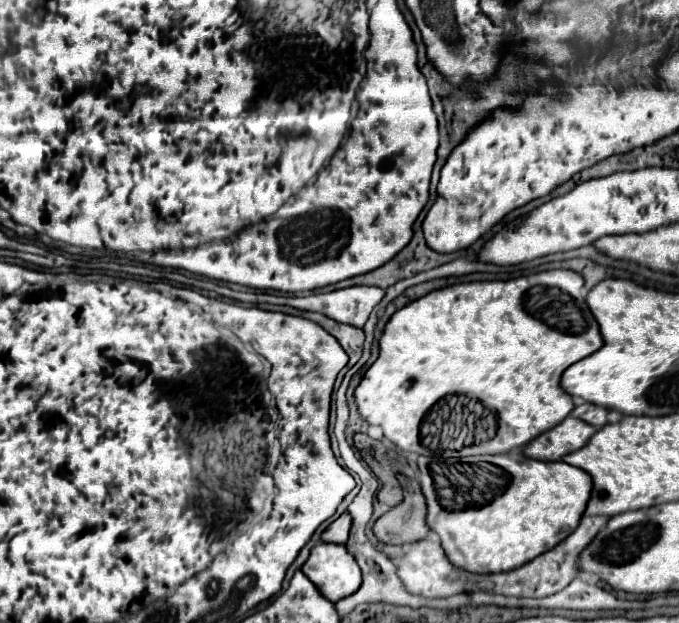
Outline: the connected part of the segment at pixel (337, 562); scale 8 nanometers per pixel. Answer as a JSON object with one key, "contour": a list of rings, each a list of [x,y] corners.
{"contour":[[[318,544],[302,566],[308,580],[332,604],[354,594],[362,584],[362,572],[356,560],[338,544]]]}

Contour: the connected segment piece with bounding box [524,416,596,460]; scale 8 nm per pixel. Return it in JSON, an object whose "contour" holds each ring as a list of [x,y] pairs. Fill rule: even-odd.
{"contour":[[[568,416],[564,422],[534,438],[524,446],[524,454],[536,460],[560,460],[562,456],[580,450],[590,436],[596,432],[594,426]]]}

